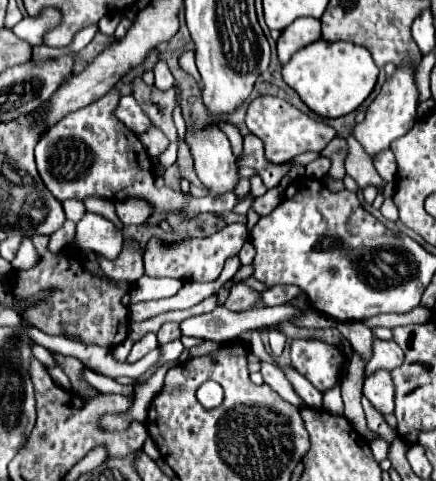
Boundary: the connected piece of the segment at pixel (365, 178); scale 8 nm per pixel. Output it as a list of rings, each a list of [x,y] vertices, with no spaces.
[[[349,136],[349,156],[345,160],[345,168],[347,174],[351,178],[355,178],[355,182],[365,188],[365,186],[375,186],[379,190],[379,194],[383,194],[385,188],[385,180],[377,174],[371,156],[363,150],[363,146],[355,140],[355,136]]]

